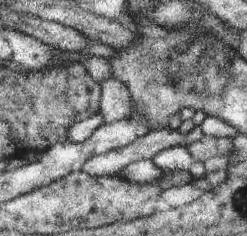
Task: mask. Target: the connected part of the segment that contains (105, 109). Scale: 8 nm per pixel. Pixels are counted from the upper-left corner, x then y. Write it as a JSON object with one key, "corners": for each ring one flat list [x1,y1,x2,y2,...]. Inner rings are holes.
{"corners":[[111,78,102,82,102,92,99,113,107,123,129,119,136,112,136,104,129,87,119,79]]}

